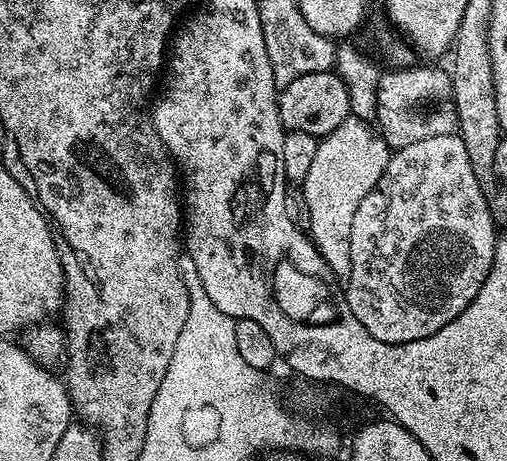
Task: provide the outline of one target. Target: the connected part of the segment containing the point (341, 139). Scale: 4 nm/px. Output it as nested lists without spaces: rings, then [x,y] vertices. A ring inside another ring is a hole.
[[[348,119],[341,129],[333,131],[328,137],[320,140],[317,155],[309,166],[309,175],[305,175],[305,179],[301,182],[312,220],[309,236],[315,243],[315,250],[323,256],[325,263],[339,279],[345,279],[351,270],[349,231],[353,231],[353,215],[357,215],[357,207],[361,207],[361,199],[365,199],[365,195],[369,195],[369,191],[377,187],[393,152],[385,144],[382,136],[377,135],[374,128],[371,130],[365,122],[355,120]]]

